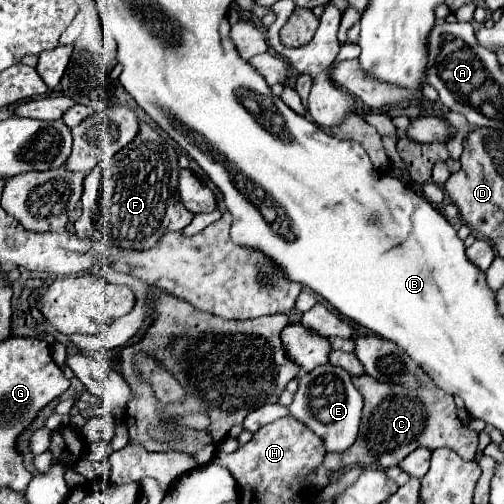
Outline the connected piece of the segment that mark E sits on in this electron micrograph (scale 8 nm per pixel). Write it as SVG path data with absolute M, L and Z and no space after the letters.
M324 364L300 378L294 402L288 406L290 414L304 422L316 436L324 440L326 452L346 452L356 436L362 416L362 396L354 388L350 374L338 366Z

